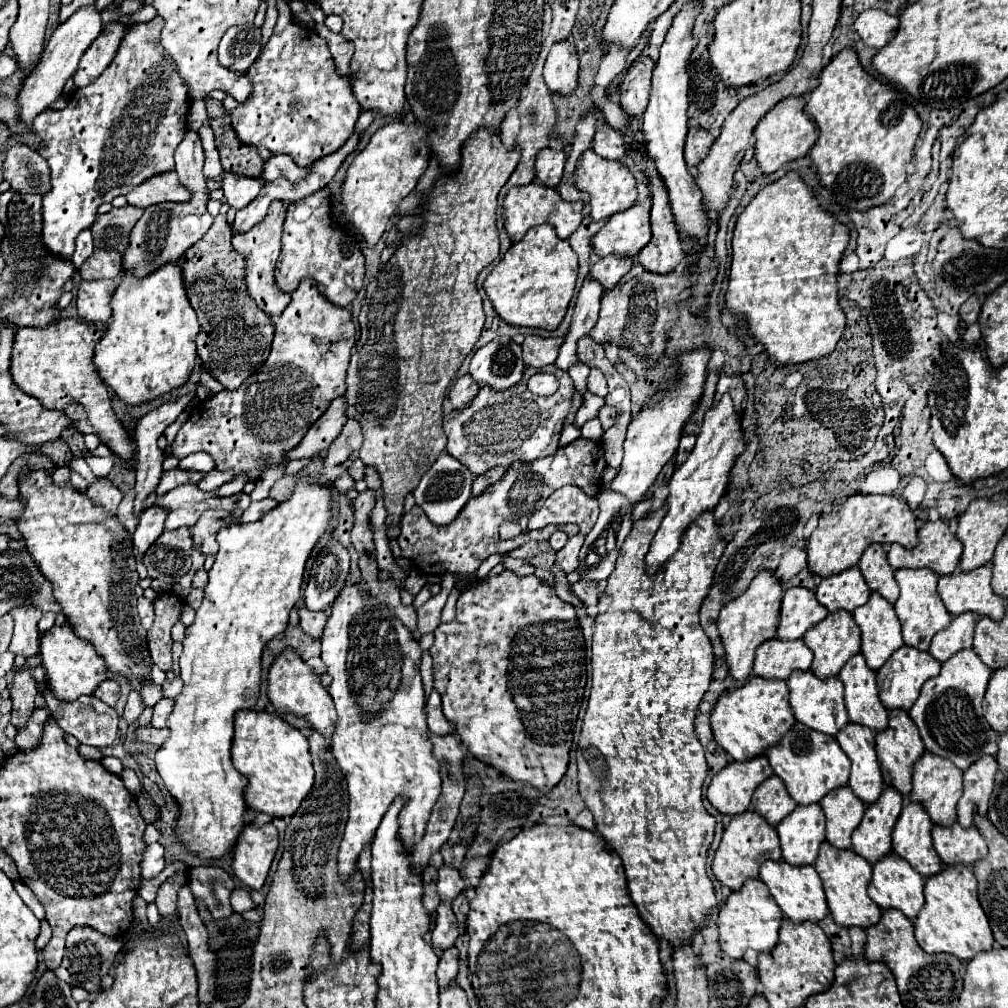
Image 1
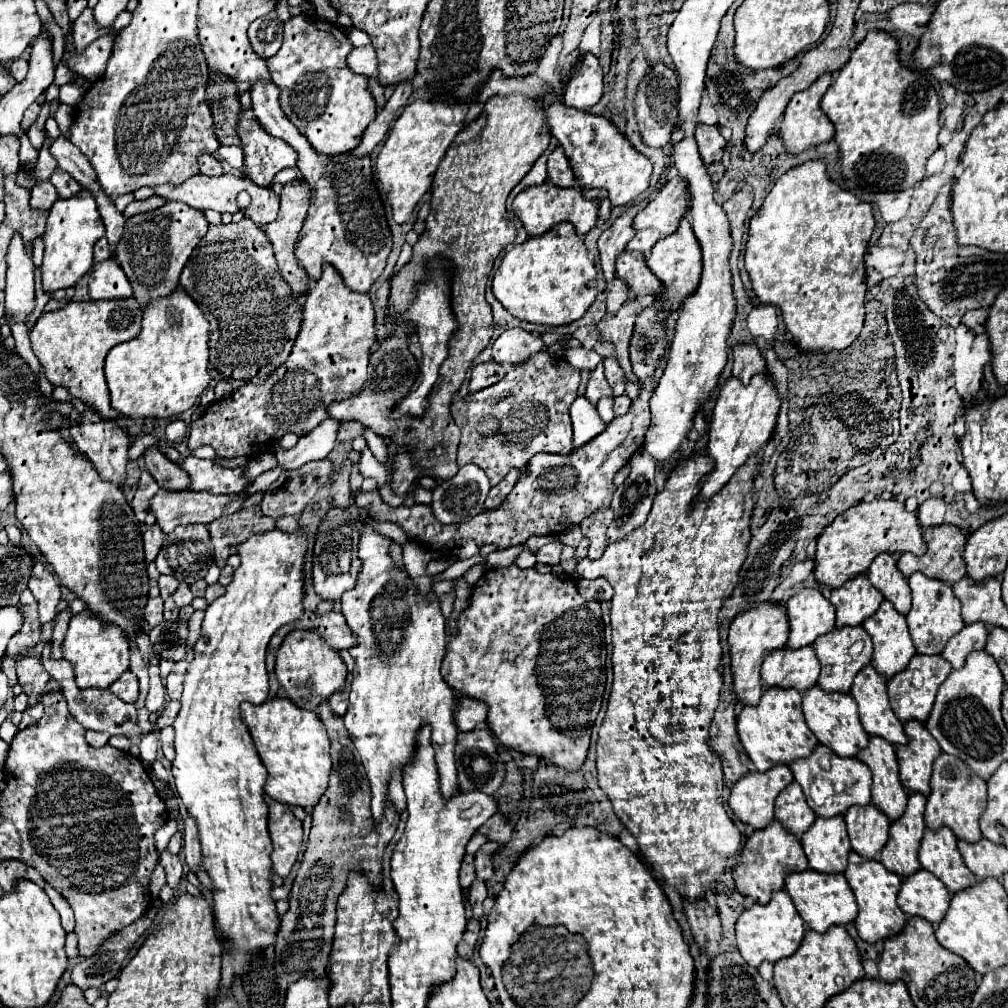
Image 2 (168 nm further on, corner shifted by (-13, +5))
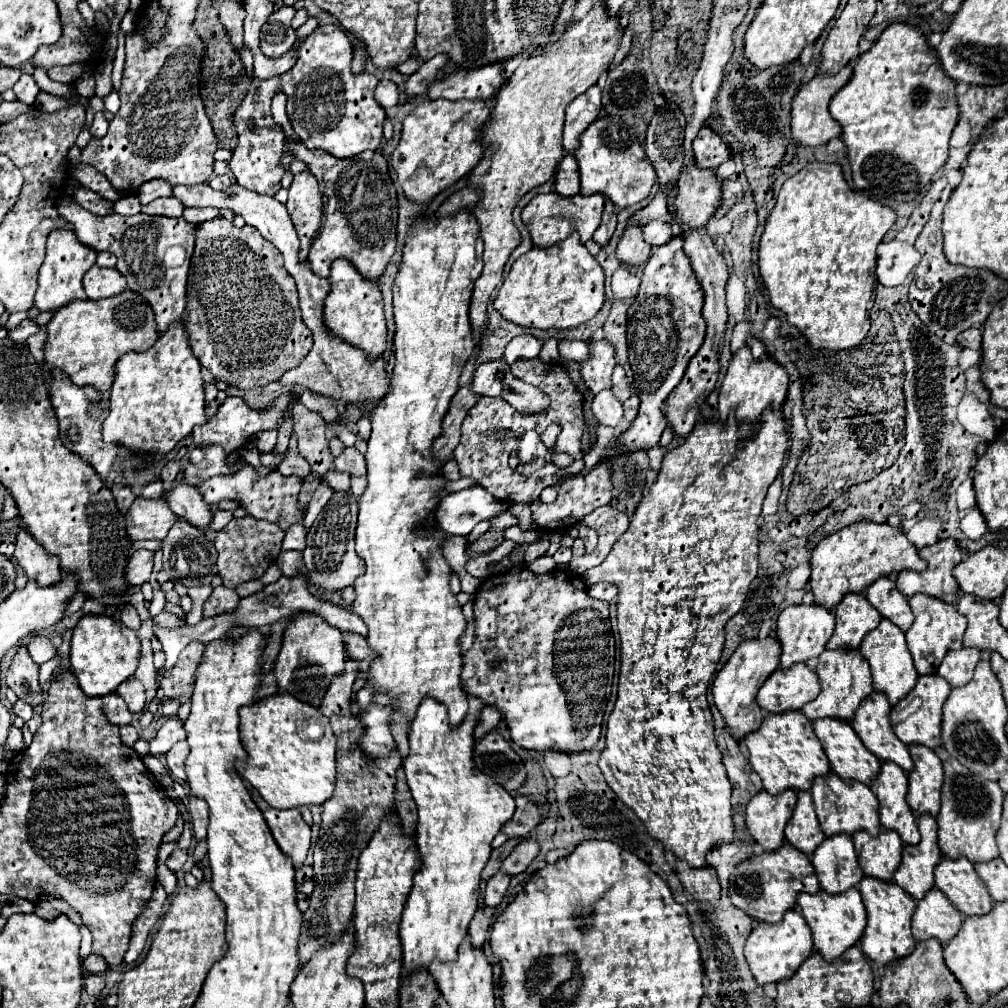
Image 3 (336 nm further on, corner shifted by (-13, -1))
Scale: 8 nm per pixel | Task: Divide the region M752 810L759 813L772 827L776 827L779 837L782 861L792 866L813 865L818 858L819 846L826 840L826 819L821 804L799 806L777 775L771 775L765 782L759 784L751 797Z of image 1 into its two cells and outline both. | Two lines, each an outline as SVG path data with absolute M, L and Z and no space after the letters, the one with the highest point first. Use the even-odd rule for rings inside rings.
M771 775L765 782L759 784L751 797L751 808L767 820L772 827L776 827L785 816L790 815L798 804L777 775Z
M821 804L795 807L790 815L785 816L776 826L779 837L782 861L792 866L813 865L818 858L819 846L826 840L826 819Z

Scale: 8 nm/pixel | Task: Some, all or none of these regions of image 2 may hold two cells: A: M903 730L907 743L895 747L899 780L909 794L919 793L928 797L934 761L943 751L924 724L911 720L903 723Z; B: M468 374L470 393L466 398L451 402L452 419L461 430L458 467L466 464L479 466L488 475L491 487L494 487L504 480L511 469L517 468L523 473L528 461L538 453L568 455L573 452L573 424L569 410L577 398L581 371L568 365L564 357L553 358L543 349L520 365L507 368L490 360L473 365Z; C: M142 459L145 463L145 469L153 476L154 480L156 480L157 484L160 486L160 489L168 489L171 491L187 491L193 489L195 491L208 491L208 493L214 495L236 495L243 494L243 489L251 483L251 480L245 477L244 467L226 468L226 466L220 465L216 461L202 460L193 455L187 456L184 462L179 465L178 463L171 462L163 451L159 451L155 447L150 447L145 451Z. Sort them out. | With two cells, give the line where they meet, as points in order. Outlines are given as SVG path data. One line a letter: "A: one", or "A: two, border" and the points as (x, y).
A: one
B: two, border (508, 368), (506, 373), (495, 383), (470, 393)
C: two, border (181, 465), (188, 477), (191, 488)

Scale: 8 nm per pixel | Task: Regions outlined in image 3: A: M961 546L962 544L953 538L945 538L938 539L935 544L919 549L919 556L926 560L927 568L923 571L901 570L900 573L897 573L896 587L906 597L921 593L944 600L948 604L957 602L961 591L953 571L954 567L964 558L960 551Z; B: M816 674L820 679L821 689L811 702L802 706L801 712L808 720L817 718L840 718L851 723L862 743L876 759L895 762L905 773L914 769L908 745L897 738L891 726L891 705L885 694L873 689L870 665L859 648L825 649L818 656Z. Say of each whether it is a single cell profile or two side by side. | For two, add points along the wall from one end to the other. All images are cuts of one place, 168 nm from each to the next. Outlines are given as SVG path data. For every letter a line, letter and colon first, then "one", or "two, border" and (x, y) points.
A: one
B: two, border (873, 689), (855, 709), (850, 721)

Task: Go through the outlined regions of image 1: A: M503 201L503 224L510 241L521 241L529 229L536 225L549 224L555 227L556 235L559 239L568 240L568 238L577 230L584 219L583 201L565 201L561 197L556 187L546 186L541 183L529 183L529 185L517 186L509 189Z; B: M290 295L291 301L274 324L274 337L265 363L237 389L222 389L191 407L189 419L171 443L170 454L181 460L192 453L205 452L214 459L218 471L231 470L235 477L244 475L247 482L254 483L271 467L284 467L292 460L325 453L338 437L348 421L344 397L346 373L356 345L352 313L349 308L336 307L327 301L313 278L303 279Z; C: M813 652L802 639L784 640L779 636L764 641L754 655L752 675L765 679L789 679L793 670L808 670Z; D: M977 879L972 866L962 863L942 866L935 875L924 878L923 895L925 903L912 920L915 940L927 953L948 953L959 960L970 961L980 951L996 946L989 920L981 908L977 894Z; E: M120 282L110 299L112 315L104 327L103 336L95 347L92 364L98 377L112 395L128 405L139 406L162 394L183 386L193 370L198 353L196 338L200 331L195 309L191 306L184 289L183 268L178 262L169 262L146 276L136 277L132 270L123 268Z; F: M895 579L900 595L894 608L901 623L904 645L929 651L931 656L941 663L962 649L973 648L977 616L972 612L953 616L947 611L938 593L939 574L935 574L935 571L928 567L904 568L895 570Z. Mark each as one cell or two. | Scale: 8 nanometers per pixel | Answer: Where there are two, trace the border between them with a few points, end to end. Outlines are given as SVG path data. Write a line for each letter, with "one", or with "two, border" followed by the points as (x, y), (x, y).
A: one
B: two, border (343, 396), (335, 397), (328, 404), (310, 425), (298, 445), (286, 455), (286, 462)
C: one
D: one
E: one
F: two, border (954, 616), (931, 639), (928, 650)

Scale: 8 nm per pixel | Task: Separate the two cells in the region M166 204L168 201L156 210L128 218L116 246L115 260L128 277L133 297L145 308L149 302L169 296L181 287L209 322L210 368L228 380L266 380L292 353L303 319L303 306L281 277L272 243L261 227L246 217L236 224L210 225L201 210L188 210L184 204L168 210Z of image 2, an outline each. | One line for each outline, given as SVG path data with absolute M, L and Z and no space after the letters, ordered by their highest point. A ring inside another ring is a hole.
M168 201L156 210L128 218L115 250L115 260L128 277L133 297L143 308L179 287L182 269L209 226L203 211L188 210L184 204L178 204L176 210L168 210L166 204Z
M243 217L236 224L209 224L206 235L198 242L182 269L179 287L196 302L208 320L209 365L226 379L245 383L266 380L292 353L301 330L303 306L281 277L272 243L255 222Z

